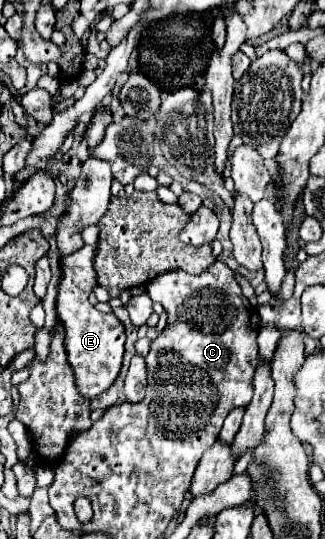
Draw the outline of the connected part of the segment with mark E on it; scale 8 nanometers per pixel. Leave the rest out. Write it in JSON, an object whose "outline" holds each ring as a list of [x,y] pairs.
{"outline":[[[87,244],[75,250],[73,254],[63,256],[61,260],[63,274],[61,274],[61,284],[57,292],[57,314],[65,334],[67,362],[73,370],[75,386],[79,394],[89,400],[103,394],[119,376],[123,344],[125,344],[125,328],[115,318],[115,314],[97,312],[93,304],[87,300],[93,286],[97,284],[93,256],[95,256],[95,246],[87,246]]]}

